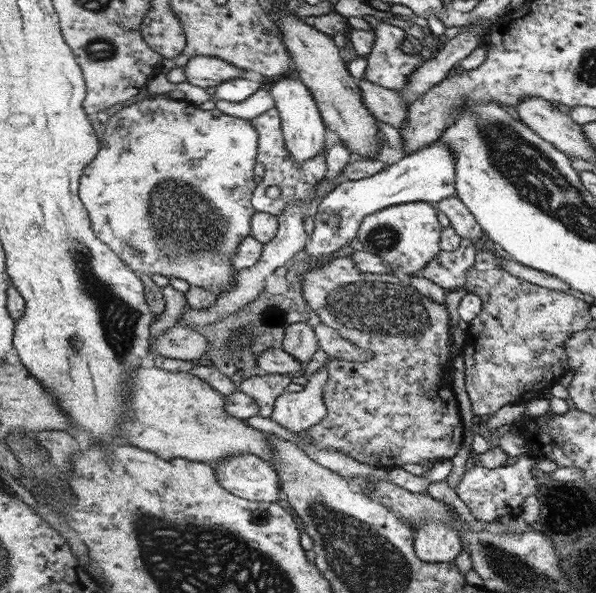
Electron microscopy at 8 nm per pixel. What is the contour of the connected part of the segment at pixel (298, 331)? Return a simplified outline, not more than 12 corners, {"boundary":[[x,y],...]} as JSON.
{"boundary":[[287,327],[281,348],[305,367],[319,347],[314,329]]}

